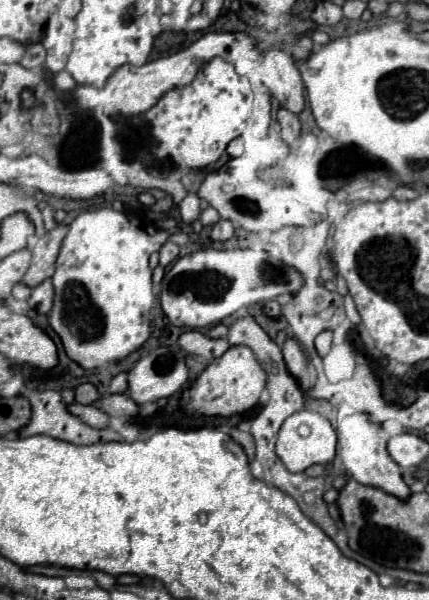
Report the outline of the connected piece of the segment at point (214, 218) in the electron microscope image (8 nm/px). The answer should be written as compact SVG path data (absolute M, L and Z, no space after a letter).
M208 202L208 207L201 212L199 219L204 227L211 227L216 224L218 220L225 218L221 218L221 214L219 214L219 212L217 212Z

